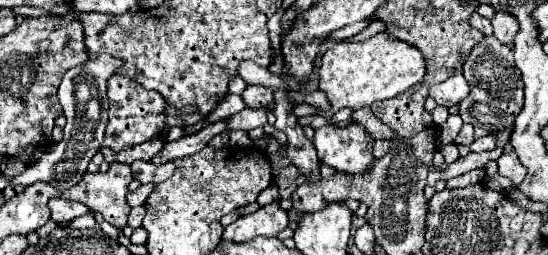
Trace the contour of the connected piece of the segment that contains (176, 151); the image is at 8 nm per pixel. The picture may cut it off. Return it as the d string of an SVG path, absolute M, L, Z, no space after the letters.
M219 121L219 123L207 125L205 129L201 129L201 131L195 133L195 135L185 135L185 137L177 139L177 141L165 143L165 147L163 147L157 155L151 157L151 163L153 163L153 165L163 165L163 163L167 163L167 161L173 161L173 159L179 159L179 157L189 157L189 155L193 155L193 153L199 153L199 151L207 145L207 141L209 141L211 137L219 135L219 133L225 131L225 129L227 129L227 123Z

